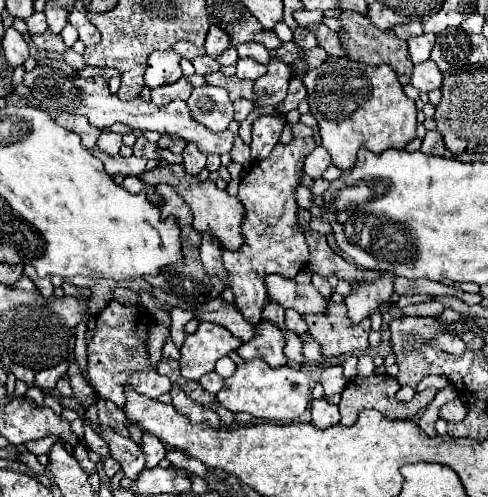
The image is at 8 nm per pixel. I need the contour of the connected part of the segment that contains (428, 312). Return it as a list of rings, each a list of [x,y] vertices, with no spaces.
[[[430,300],[430,302],[424,302],[424,304],[406,306],[406,308],[402,308],[402,314],[406,314],[406,316],[432,316],[432,318],[438,318],[444,312],[444,308],[446,306],[440,300]]]

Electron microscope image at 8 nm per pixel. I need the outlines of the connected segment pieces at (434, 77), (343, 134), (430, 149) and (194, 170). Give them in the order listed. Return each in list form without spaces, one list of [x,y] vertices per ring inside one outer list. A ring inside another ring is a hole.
[[[432,60],[420,62],[420,64],[414,66],[410,84],[416,86],[418,90],[422,90],[422,92],[430,92],[430,90],[442,86],[442,72],[438,70],[438,66]]]
[[[328,58],[322,66],[306,70],[302,82],[308,90],[310,112],[318,120],[322,146],[330,152],[334,166],[348,170],[360,146],[380,154],[386,148],[404,148],[416,138],[416,106],[410,100],[396,72],[388,66],[362,66],[358,62],[342,58]]]
[[[430,130],[430,132],[426,132],[424,142],[422,142],[422,148],[420,148],[420,150],[422,150],[422,152],[426,152],[426,154],[444,156],[446,146],[444,146],[444,140],[442,140],[440,132],[438,132],[438,130]]]
[[[188,142],[184,152],[182,152],[182,156],[184,156],[184,168],[186,168],[188,174],[198,176],[204,170],[204,166],[206,166],[206,154],[202,154],[196,144]]]

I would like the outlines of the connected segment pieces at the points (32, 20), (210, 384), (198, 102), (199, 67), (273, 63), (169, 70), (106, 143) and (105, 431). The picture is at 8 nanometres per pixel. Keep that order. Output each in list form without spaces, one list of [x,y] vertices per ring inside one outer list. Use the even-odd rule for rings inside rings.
[[[36,12],[32,14],[30,18],[26,18],[26,24],[28,24],[28,32],[30,34],[42,34],[48,26],[46,26],[46,16],[44,12]]]
[[[210,372],[210,374],[204,374],[204,376],[200,378],[200,384],[202,384],[202,388],[204,388],[206,392],[218,394],[220,388],[222,388],[222,384],[224,384],[224,378],[218,376],[216,372]]]
[[[202,86],[194,88],[188,98],[188,108],[192,110],[194,120],[210,128],[212,132],[222,132],[234,120],[234,108],[224,88]]]
[[[198,56],[198,58],[194,58],[192,60],[192,64],[194,64],[194,68],[196,68],[196,74],[200,74],[200,76],[206,76],[206,74],[212,74],[212,72],[218,72],[218,68],[220,68],[220,64],[214,60],[214,58],[210,58],[210,56]]]
[[[274,56],[268,64],[268,72],[256,80],[256,94],[258,94],[256,104],[276,106],[278,102],[282,102],[286,96],[290,78],[292,78],[292,68]]]
[[[166,50],[166,52],[152,52],[148,56],[148,68],[144,76],[148,88],[160,88],[180,78],[182,78],[180,54],[176,54],[174,50]]]
[[[102,132],[102,136],[98,138],[98,148],[102,152],[106,152],[108,156],[116,156],[118,150],[122,146],[122,136],[120,134],[112,134],[112,132]]]
[[[106,426],[100,428],[100,436],[108,442],[112,458],[116,458],[122,464],[124,474],[132,480],[138,480],[140,472],[146,468],[146,454],[142,452],[140,444],[132,442],[130,438],[122,438],[112,428]]]

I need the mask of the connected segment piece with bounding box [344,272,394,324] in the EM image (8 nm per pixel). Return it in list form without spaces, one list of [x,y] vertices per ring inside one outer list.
[[[386,272],[380,280],[372,284],[354,286],[350,296],[344,298],[344,304],[348,306],[348,318],[352,320],[352,324],[360,324],[372,312],[380,312],[380,308],[388,306],[390,296],[394,292],[392,284],[394,284],[394,274]]]

